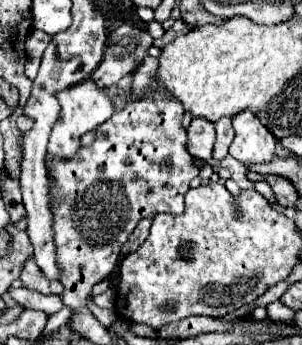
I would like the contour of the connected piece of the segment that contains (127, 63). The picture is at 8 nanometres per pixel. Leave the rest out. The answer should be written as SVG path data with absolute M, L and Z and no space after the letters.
M131 24L119 26L119 30L109 34L103 62L93 70L91 80L99 88L117 84L123 76L133 72L143 62L151 44L153 38L147 30L135 28Z

